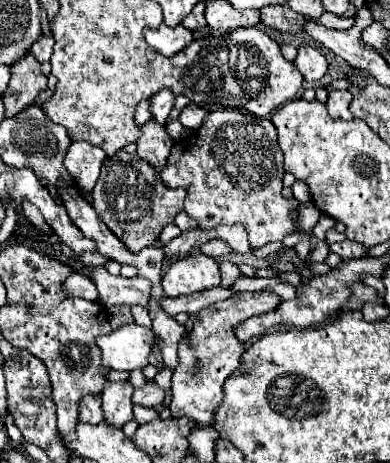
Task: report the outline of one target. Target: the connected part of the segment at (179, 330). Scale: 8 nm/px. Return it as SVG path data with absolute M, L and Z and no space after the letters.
M152 305L150 317L152 317L152 331L154 331L156 339L160 339L160 349L162 349L164 365L174 369L176 367L178 343L186 335L186 329L174 317L166 315L158 305Z

